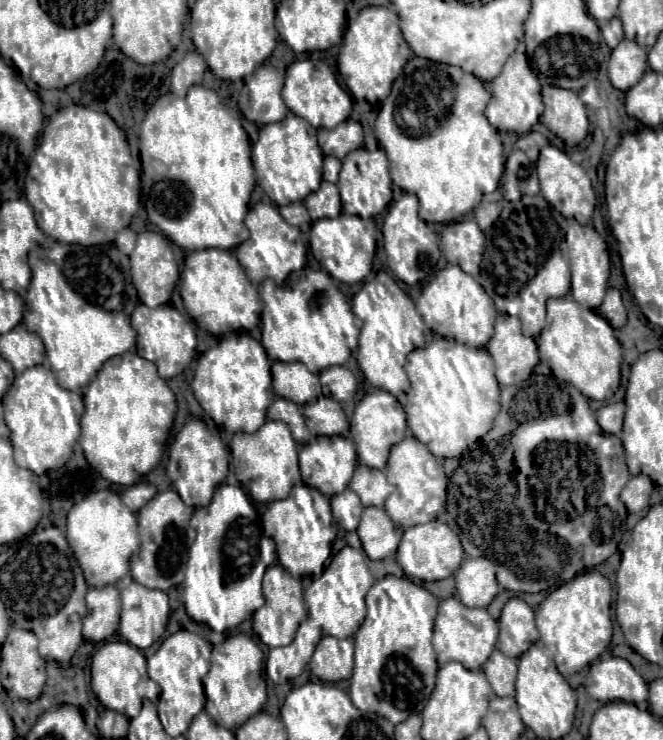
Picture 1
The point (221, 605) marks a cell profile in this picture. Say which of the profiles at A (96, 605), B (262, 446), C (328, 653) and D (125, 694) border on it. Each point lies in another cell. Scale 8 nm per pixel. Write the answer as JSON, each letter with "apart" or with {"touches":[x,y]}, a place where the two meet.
{"A":"apart","B":{"touches":[246,492]},"C":"apart","D":"apart"}

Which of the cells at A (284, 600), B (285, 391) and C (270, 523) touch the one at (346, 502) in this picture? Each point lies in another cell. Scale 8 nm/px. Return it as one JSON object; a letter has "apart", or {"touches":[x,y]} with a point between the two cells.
{"A":"apart","B":"apart","C":{"touches":[332,515]}}

